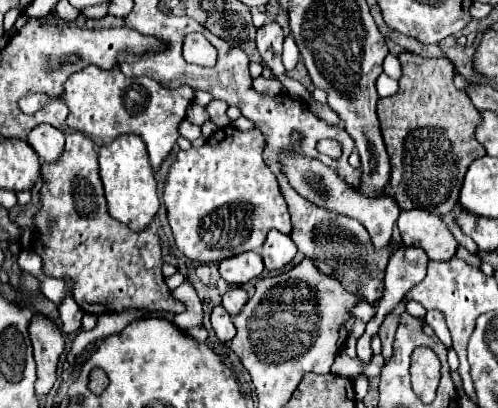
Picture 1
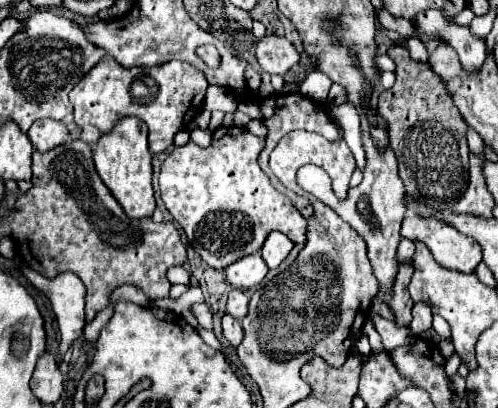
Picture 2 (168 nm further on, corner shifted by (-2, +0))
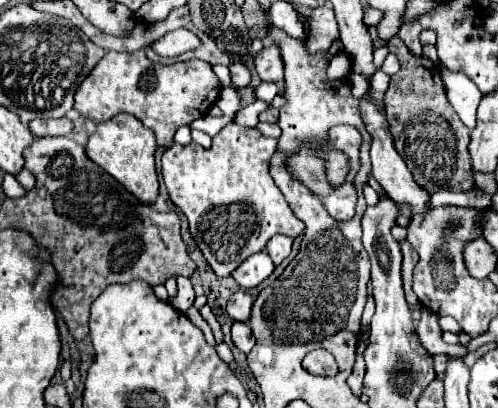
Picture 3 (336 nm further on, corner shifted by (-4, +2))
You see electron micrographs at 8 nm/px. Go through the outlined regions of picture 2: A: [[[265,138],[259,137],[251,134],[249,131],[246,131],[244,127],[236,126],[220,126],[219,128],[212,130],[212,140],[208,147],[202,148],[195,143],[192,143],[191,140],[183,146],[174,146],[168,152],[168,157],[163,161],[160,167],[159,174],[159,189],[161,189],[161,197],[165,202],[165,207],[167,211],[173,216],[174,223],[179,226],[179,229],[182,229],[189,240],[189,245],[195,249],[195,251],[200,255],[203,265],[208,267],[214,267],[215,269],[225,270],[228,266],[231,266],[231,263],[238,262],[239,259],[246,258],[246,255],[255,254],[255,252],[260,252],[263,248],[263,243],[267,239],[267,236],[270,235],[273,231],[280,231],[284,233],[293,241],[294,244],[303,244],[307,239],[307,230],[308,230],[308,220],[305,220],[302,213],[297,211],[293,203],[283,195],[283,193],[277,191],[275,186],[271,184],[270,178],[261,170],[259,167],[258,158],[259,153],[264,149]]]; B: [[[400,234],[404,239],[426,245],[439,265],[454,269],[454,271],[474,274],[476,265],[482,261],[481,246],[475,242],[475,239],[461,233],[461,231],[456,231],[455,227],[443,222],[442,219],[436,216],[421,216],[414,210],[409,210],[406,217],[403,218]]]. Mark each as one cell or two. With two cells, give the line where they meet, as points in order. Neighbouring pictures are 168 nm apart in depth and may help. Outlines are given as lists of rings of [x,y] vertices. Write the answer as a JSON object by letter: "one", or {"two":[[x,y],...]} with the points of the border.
{"A":"one","B":"one"}

